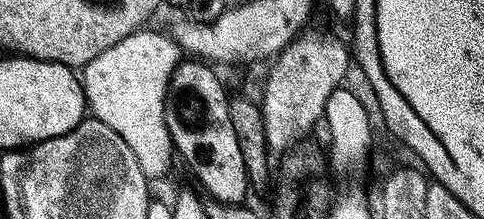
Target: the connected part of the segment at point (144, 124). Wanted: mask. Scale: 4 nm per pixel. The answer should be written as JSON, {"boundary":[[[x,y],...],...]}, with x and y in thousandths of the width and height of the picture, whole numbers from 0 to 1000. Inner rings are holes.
{"boundary":[[[285,142],[262,160],[262,178],[213,233],[205,269],[188,269],[188,288],[180,288],[171,320],[171,402],[182,511],[198,548],[221,562],[229,598],[254,616],[254,653],[262,653],[262,671],[279,689],[279,726],[287,726],[287,763],[295,763],[298,799],[310,817],[322,817],[347,781],[357,717],[362,735],[357,639],[341,557],[341,489],[345,447],[351,438],[349,370],[378,274],[378,228],[347,146],[300,146]]]}

